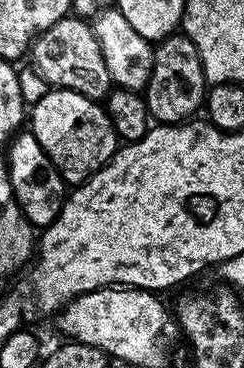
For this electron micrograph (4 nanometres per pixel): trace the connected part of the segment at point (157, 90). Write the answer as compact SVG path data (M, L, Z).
M176 33L158 40L153 57L153 73L145 88L147 108L152 120L159 125L178 125L190 120L195 110L202 108L209 84L201 57L197 53L197 45L186 33Z

